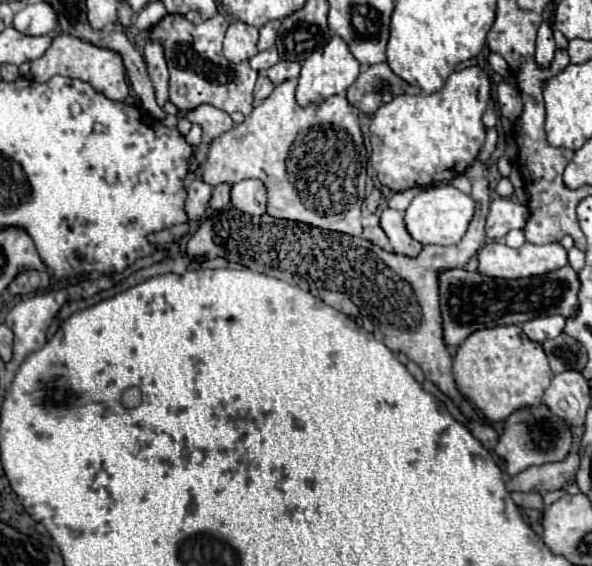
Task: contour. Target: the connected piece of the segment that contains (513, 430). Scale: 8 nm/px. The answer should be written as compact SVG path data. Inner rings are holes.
M545 404L513 412L505 420L505 430L495 446L495 454L505 460L505 470L509 476L515 476L521 470L535 464L559 462L569 452L571 452L571 428L561 418L557 418Z

